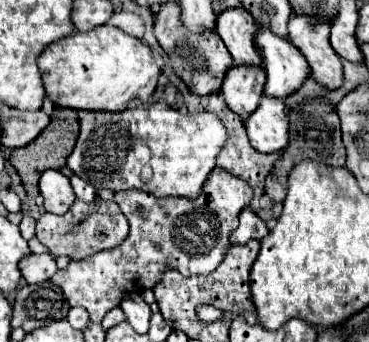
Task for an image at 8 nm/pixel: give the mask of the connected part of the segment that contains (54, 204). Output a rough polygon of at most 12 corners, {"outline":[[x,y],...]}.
{"outline":[[56,169],[40,177],[48,213],[62,215],[76,201],[70,179]]}

